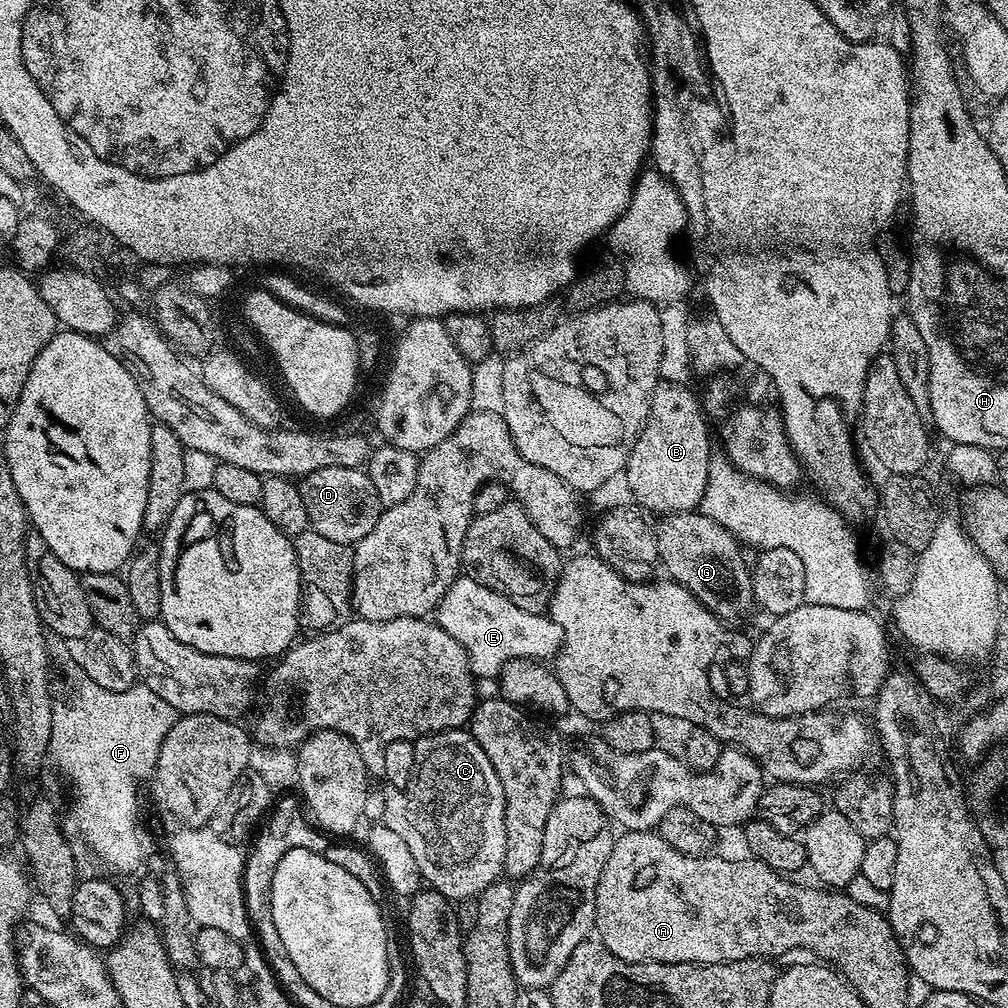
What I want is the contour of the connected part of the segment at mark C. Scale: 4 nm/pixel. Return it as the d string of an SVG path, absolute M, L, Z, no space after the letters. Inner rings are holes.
M449 728L446 732L433 732L430 736L419 737L415 741L414 747L416 749L412 752L412 777L409 778L408 785L401 792L389 791L387 793L383 823L387 824L390 830L394 830L394 834L398 834L398 838L402 838L402 842L406 842L410 854L414 854L414 862L418 862L418 870L421 877L427 883L429 880L432 883L429 885L435 891L441 892L449 902L459 902L479 897L480 892L486 890L486 886L490 886L495 880L501 879L504 871L504 859L506 858L506 814L504 813L502 782L498 782L498 774L494 770L494 766L490 766L490 758L486 758L482 746L478 746L478 742L472 739L471 731Z

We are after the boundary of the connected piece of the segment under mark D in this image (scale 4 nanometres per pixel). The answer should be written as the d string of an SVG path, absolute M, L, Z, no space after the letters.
M330 466L326 470L314 470L299 481L298 487L306 502L306 514L311 531L330 538L330 542L355 545L378 522L382 505L374 482L370 482L367 471L346 466Z

